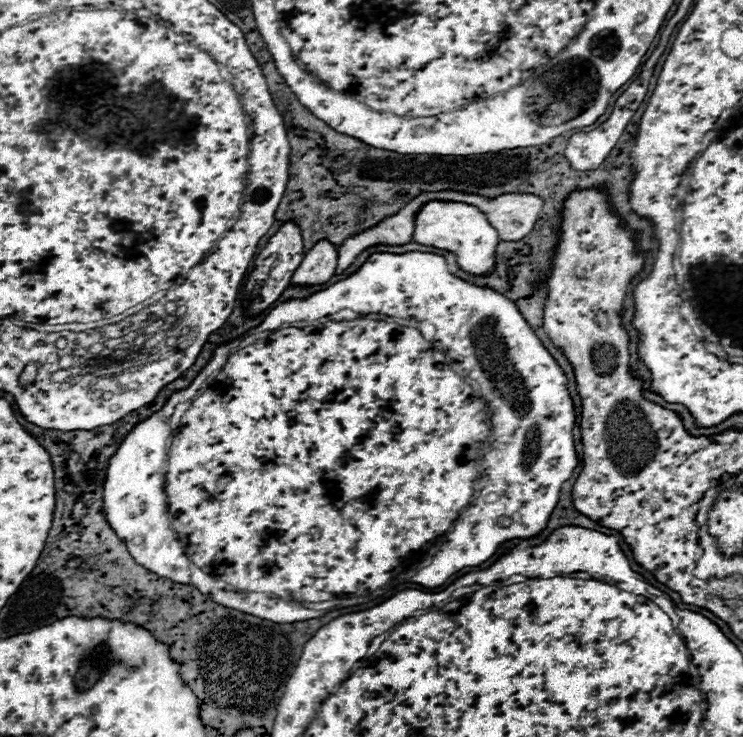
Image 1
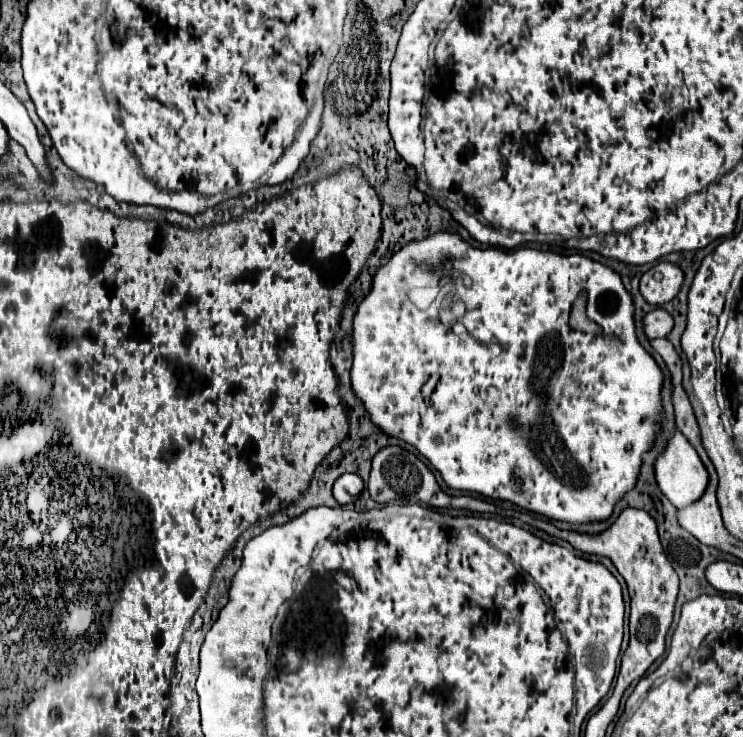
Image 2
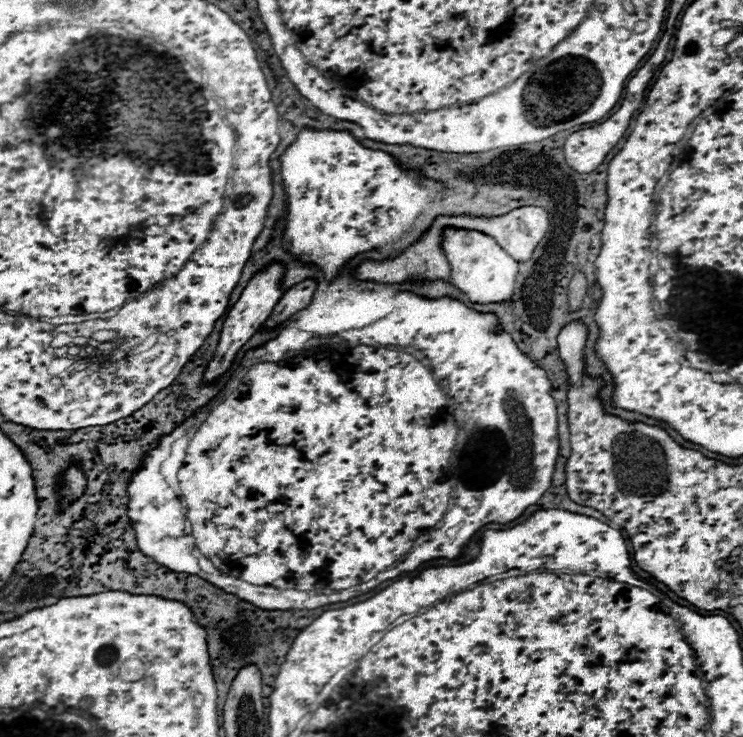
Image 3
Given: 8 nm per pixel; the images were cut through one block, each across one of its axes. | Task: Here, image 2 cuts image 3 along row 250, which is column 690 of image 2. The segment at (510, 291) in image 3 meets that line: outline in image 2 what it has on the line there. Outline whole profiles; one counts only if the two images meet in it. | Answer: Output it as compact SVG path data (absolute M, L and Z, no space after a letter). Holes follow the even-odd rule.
M680 430L674 432L674 436L668 442L668 448L658 456L654 468L656 468L656 478L658 478L658 486L660 486L662 494L676 508L686 508L686 506L694 504L698 498L702 498L702 494L708 486L708 470L704 468L698 452L680 434Z

